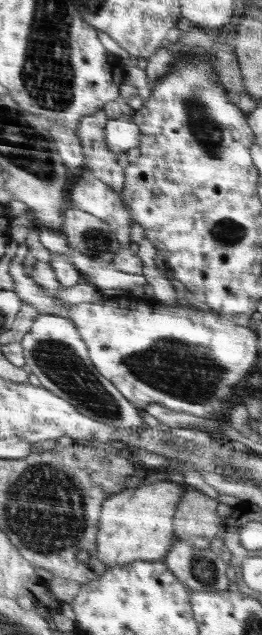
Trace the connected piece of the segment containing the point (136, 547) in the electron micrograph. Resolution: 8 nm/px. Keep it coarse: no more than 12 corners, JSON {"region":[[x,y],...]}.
{"region":[[128,487],[101,503],[95,559],[163,560],[190,487]]}

